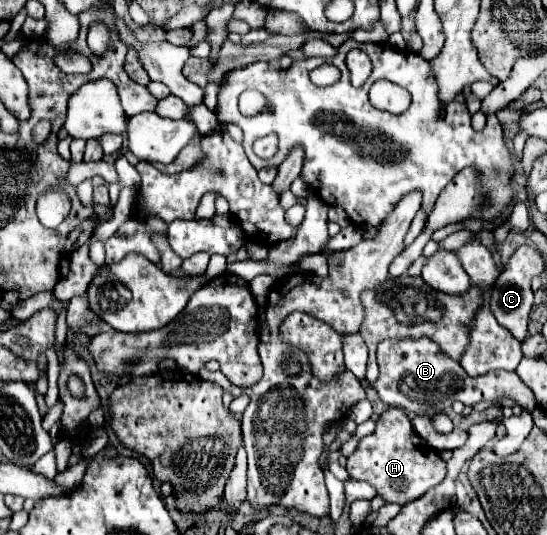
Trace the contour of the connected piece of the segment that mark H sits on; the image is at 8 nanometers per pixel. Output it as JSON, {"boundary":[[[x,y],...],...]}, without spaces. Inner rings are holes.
{"boundary":[[[390,408],[382,414],[376,430],[358,442],[358,448],[348,456],[346,470],[350,478],[364,480],[376,488],[386,504],[404,506],[446,478],[446,460],[430,448],[412,428],[410,418],[402,408]]]}

